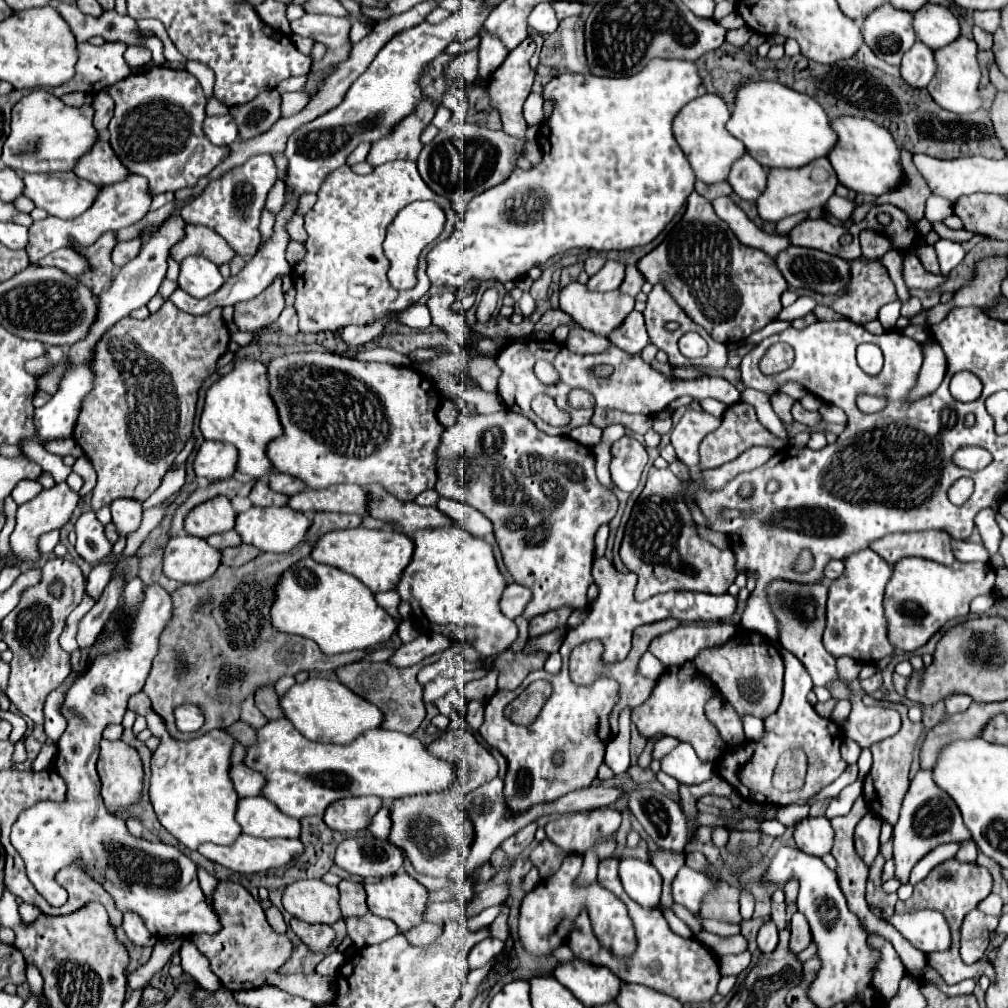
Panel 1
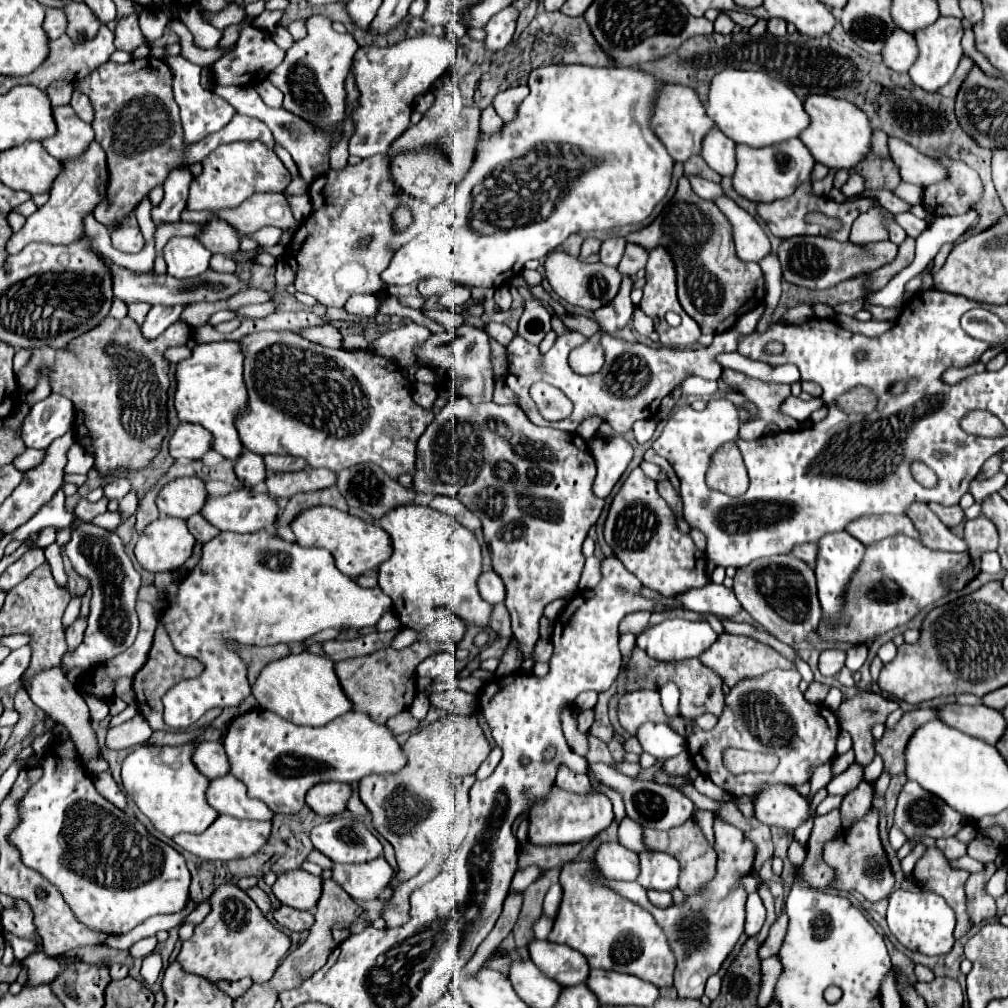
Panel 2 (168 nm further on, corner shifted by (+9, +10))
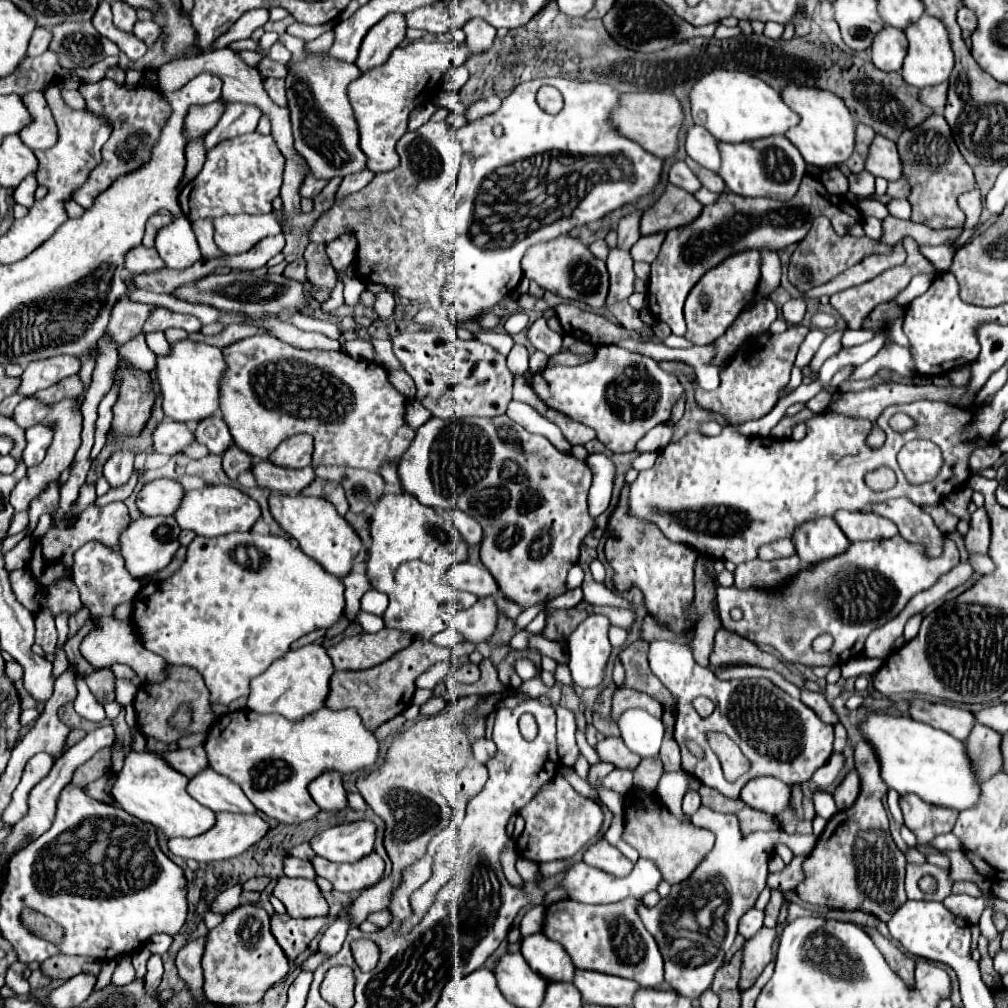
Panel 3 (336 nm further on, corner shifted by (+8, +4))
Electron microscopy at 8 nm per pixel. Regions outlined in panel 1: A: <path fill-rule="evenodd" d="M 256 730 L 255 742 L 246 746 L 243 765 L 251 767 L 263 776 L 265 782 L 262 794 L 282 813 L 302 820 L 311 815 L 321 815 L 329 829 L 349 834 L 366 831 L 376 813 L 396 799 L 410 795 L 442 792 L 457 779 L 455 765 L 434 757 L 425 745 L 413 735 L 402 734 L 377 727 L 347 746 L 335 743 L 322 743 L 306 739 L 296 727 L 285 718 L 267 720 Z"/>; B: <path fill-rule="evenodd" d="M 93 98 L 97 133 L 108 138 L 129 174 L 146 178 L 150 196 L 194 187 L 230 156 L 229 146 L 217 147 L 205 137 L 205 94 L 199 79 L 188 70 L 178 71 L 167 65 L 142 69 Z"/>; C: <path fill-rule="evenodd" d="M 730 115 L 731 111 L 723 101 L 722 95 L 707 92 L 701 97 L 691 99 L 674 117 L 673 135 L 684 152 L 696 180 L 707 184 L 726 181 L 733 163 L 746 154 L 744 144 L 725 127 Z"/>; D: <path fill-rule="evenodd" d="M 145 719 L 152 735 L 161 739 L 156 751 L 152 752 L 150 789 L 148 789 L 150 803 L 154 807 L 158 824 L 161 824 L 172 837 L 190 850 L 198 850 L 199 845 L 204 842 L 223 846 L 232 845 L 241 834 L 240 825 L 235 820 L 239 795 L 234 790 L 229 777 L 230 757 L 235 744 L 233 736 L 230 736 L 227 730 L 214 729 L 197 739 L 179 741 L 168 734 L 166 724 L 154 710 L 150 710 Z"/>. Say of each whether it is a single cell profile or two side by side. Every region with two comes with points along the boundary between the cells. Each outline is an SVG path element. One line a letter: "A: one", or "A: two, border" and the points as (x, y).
A: two, border (383, 803), (374, 795), (346, 796), (333, 801), (323, 811), (322, 816)
B: two, border (103, 91), (113, 100), (114, 104), (111, 118), (107, 124), (107, 137)
C: one
D: one

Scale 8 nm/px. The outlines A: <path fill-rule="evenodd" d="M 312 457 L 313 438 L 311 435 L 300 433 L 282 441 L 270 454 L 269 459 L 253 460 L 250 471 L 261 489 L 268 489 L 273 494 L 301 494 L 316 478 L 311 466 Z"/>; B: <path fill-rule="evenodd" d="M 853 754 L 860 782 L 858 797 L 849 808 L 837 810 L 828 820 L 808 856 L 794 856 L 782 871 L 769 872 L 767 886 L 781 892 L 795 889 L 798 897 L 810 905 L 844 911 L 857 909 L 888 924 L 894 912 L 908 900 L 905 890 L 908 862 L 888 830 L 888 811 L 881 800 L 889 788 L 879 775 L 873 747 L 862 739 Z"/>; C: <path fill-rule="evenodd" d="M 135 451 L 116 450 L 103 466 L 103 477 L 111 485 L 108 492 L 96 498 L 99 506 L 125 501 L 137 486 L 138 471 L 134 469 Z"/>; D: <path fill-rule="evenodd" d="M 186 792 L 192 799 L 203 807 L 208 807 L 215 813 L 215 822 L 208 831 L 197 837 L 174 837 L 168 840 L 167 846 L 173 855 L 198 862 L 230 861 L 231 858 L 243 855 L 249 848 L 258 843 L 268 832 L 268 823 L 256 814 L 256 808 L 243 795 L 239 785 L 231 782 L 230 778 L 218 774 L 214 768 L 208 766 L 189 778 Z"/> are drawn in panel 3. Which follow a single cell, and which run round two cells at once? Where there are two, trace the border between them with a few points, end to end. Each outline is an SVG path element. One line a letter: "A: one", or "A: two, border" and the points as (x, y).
A: two, border (268, 460), (287, 468), (310, 466)
B: two, border (806, 856), (801, 862), (802, 878), (797, 883), (795, 889)
C: two, border (133, 467), (131, 475), (123, 484), (111, 486)
D: two, border (215, 813), (226, 810), (255, 814)

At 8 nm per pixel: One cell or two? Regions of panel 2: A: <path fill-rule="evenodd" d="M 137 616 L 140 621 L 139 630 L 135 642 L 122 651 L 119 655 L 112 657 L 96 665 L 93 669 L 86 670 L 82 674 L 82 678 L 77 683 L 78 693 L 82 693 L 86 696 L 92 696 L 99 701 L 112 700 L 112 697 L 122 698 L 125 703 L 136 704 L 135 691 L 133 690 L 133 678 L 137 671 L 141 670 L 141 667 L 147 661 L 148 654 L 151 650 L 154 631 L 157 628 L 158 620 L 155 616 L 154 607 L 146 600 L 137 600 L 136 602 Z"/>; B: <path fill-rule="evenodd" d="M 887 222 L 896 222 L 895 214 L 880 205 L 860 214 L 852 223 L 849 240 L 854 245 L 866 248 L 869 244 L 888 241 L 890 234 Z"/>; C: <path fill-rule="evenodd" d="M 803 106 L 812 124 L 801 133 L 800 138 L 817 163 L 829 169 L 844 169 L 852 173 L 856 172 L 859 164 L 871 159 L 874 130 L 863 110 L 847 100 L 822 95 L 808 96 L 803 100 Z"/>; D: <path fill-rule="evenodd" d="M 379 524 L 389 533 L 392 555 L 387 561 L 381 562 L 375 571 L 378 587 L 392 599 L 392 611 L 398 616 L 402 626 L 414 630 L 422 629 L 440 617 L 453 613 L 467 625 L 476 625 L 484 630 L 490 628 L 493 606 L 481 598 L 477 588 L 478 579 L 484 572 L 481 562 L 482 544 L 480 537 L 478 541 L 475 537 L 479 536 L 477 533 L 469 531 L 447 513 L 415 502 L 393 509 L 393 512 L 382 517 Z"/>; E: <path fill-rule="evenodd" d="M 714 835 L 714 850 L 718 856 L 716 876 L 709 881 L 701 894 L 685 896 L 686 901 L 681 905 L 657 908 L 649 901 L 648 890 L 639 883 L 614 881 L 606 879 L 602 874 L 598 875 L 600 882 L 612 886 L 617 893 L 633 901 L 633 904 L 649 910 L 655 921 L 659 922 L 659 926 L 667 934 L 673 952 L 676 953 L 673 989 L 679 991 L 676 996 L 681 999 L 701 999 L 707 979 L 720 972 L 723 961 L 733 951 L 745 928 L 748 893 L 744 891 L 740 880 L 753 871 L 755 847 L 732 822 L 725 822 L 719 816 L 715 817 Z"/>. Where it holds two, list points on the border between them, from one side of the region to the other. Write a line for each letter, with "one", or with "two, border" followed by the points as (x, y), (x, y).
A: two, border (131, 678), (126, 675), (116, 682), (115, 695)
B: one
C: one
D: one
E: one

